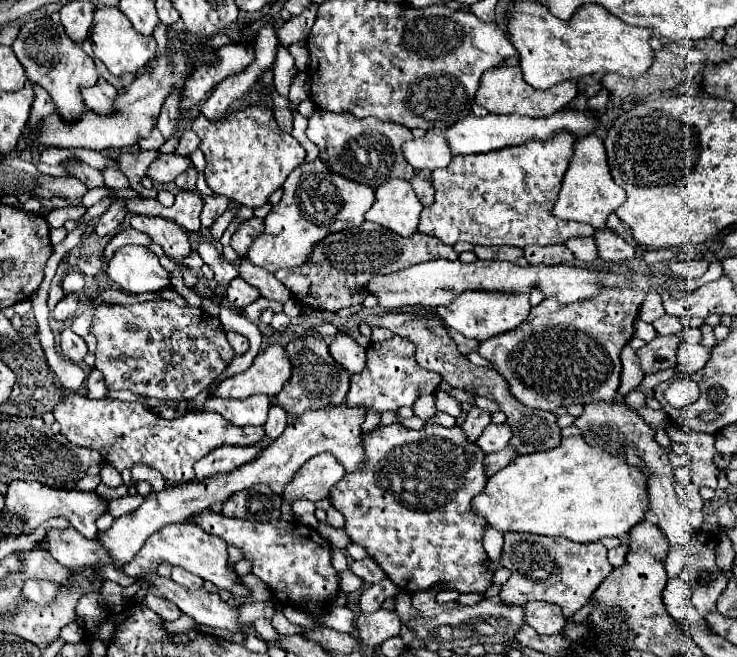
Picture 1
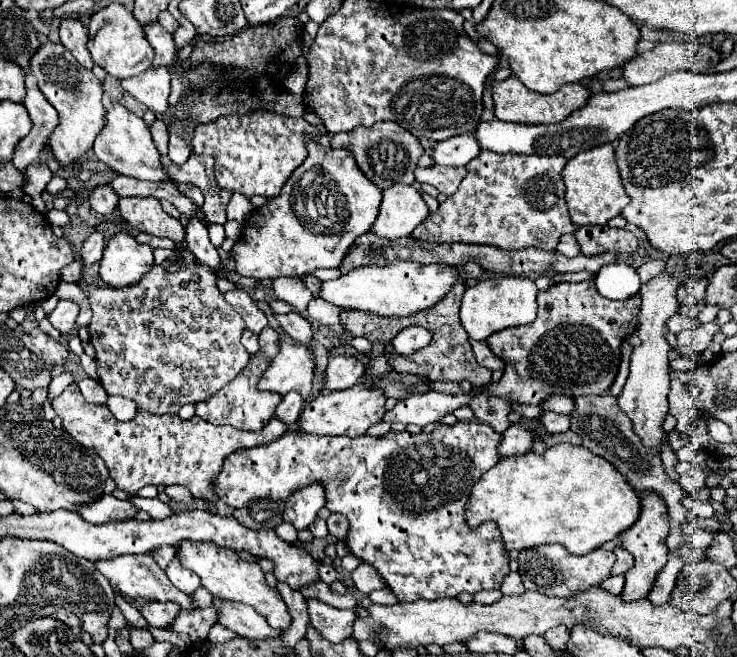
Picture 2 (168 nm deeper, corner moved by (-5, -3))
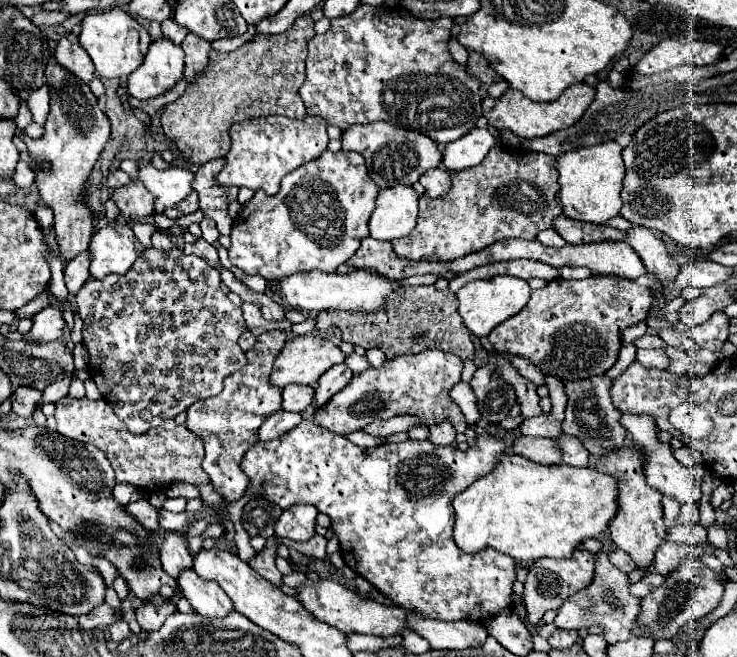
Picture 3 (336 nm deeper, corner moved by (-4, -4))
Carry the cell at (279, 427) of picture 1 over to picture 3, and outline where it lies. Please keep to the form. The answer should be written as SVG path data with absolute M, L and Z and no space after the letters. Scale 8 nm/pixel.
M289 384L283 388L283 404L281 408L287 412L303 412L313 402L315 390L311 386Z

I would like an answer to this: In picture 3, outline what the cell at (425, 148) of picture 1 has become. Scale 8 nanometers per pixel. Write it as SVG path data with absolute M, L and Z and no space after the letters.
M473 128L465 138L453 140L443 148L443 166L449 170L467 170L477 166L487 152L497 144L497 138L491 130Z

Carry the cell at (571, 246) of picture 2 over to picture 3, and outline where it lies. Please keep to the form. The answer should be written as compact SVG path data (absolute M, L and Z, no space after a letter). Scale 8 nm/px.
M543 230L543 232L537 236L537 240L539 240L541 244L545 244L545 246L551 246L551 248L561 248L561 246L567 244L555 230Z

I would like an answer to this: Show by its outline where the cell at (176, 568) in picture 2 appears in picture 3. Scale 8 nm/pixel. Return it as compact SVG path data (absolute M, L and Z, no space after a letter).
M181 532L169 534L163 544L161 544L161 552L159 552L159 560L163 570L171 576L171 578L179 578L181 570L189 570L193 568L193 556L189 554L189 550L183 544L183 536Z

